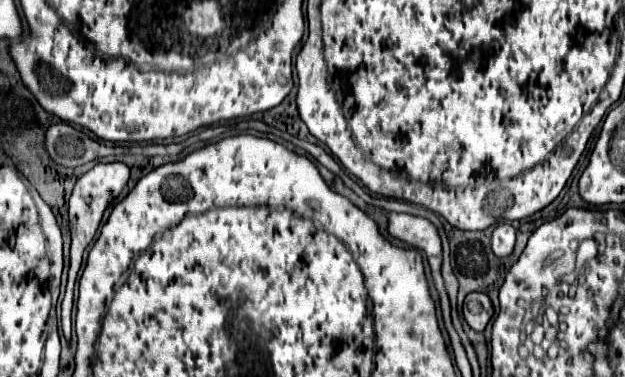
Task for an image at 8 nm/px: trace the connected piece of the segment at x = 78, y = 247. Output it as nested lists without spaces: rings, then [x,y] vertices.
[[[98,163],[94,165],[88,173],[84,173],[76,185],[74,185],[74,191],[72,191],[72,197],[70,197],[70,233],[72,233],[72,253],[70,253],[70,271],[68,271],[68,285],[66,285],[66,295],[62,299],[62,315],[60,315],[60,321],[62,321],[62,331],[64,331],[64,337],[66,341],[70,341],[70,333],[72,333],[72,310],[74,305],[74,281],[76,281],[76,275],[78,275],[78,269],[82,265],[82,255],[84,255],[84,249],[92,243],[96,231],[98,231],[98,225],[104,217],[104,211],[106,207],[116,199],[116,195],[122,193],[122,189],[126,187],[130,179],[130,169],[124,165],[124,163]]]

